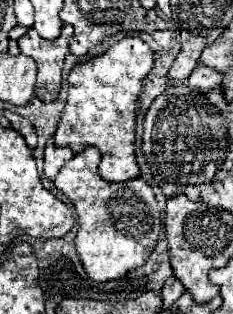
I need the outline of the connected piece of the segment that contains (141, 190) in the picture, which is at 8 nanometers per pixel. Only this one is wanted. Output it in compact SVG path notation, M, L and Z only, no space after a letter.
M90 146L90 148L86 148L86 152L76 154L68 164L64 164L64 168L60 170L60 174L54 180L54 186L60 192L64 192L76 208L76 214L78 214L76 248L78 248L78 256L88 272L88 276L94 282L108 282L108 280L124 278L128 272L140 268L148 260L148 256L152 254L152 250L158 244L158 236L160 236L160 228L162 228L162 214L160 214L158 202L154 198L154 192L144 178L134 178L134 180L128 180L122 184L120 182L112 184L112 182L106 182L104 178L100 178L98 164L100 164L100 152Z

